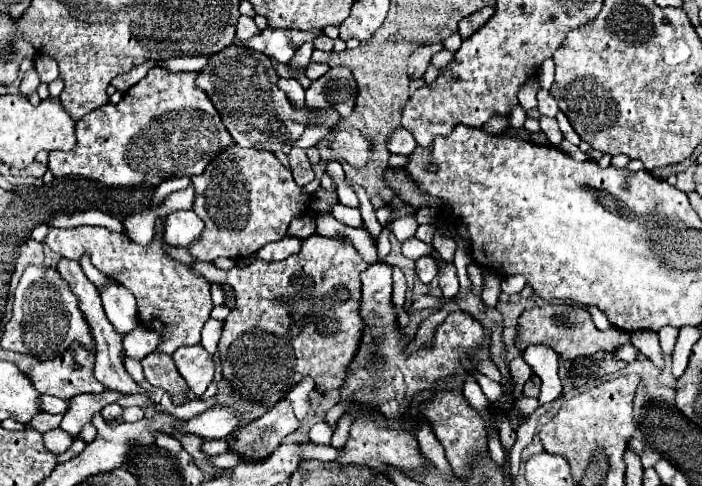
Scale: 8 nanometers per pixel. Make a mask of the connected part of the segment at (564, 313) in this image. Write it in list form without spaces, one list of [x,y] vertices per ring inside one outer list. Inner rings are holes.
[[[546,304],[524,310],[518,318],[516,348],[526,350],[532,344],[544,344],[552,348],[560,358],[574,360],[578,356],[590,356],[598,350],[616,352],[620,346],[631,344],[631,334],[616,327],[600,332],[592,322],[590,312],[584,308],[574,308],[570,304]]]

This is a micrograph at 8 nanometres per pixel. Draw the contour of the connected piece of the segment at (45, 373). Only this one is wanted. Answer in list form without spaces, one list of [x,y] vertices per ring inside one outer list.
[[[74,342],[72,348],[68,348],[64,354],[52,358],[52,360],[44,360],[38,362],[36,366],[32,366],[28,372],[24,372],[28,376],[28,380],[32,382],[32,386],[36,386],[36,390],[40,394],[50,394],[50,396],[58,396],[62,400],[70,400],[76,394],[98,394],[104,390],[104,386],[94,378],[94,354],[80,346],[80,342]]]

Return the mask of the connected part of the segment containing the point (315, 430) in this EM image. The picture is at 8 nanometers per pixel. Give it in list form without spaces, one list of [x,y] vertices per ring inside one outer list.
[[[316,422],[312,428],[310,428],[310,440],[316,442],[316,444],[328,444],[332,434],[334,434],[334,428],[326,422]]]

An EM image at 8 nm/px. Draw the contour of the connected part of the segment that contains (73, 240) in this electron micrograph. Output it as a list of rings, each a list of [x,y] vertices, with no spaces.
[[[76,226],[68,230],[50,228],[42,242],[64,258],[80,258],[82,254],[88,254],[90,262],[104,276],[126,286],[136,296],[140,324],[162,332],[164,336],[158,352],[172,354],[180,346],[200,344],[200,330],[214,308],[210,300],[210,282],[196,274],[188,264],[172,260],[160,236],[154,236],[152,244],[140,246],[122,232],[112,232],[102,226]]]

